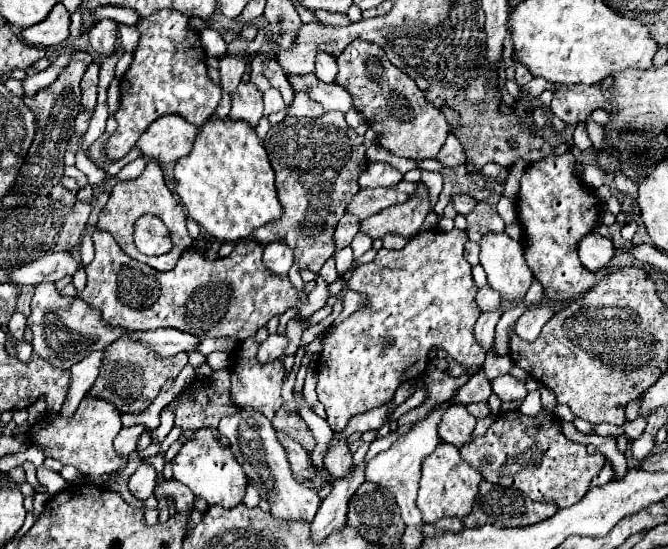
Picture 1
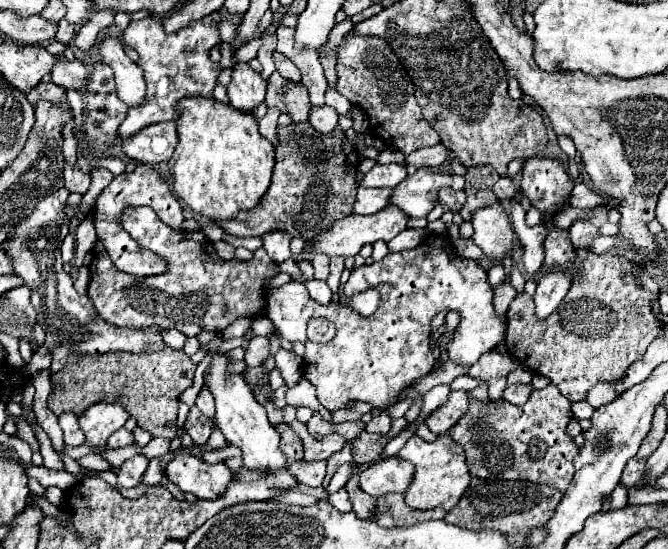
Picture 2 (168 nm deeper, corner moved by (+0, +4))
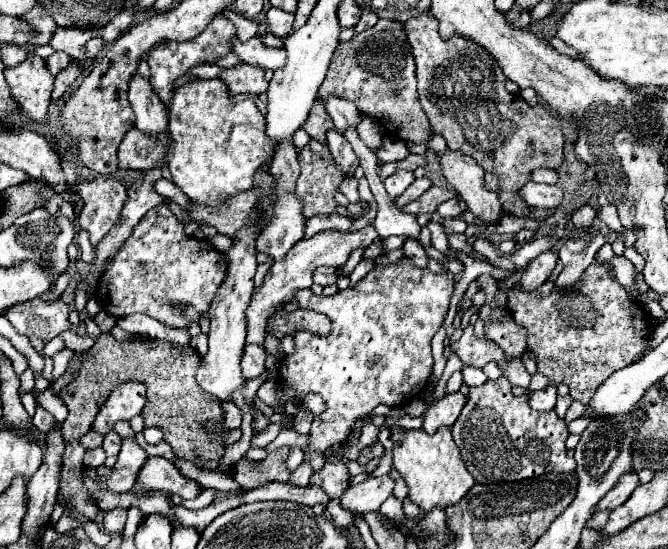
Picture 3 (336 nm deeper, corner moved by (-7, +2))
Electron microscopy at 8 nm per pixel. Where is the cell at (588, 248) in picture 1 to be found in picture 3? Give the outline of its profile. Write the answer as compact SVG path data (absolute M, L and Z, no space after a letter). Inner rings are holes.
M584 205L572 213L572 223L578 229L590 229L594 225L594 219L596 219L596 211L588 205Z

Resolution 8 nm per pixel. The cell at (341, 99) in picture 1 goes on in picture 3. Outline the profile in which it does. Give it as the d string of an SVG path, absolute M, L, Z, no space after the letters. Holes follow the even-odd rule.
M252 37L246 43L240 43L238 39L232 41L232 51L240 57L240 61L246 61L248 65L260 67L260 69L282 69L286 63L286 49L272 49L264 47L260 39Z

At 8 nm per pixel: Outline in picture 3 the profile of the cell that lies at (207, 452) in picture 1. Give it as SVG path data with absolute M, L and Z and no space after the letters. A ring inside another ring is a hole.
M150 457L148 463L144 463L144 467L140 469L136 491L162 491L180 495L182 499L196 499L204 491L204 487L198 481L184 477L172 465L172 461L164 457Z

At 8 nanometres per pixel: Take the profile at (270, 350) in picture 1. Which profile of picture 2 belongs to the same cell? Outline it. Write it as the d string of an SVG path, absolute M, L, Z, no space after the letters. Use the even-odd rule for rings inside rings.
M253 337L249 341L249 347L245 351L245 367L247 369L253 369L253 367L259 367L265 363L265 359L269 357L269 339L267 337Z

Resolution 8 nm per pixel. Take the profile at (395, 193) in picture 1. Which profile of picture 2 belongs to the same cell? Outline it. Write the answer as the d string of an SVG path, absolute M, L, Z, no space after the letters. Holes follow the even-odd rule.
M419 167L415 175L395 187L391 201L409 217L427 217L435 203L439 203L437 193L441 187L447 187L447 179L449 177L443 173Z

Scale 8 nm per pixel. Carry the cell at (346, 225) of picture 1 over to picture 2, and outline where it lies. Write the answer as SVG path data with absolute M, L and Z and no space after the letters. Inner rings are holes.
M359 187L353 213L357 213L357 215L379 213L381 209L385 209L391 203L389 201L391 193L393 193L393 189L365 189L365 187Z

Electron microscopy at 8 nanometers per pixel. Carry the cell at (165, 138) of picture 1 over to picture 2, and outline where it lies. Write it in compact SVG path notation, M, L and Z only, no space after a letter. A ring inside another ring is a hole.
M175 121L157 123L141 129L129 139L123 139L123 153L139 163L161 163L169 161L177 145L177 125Z

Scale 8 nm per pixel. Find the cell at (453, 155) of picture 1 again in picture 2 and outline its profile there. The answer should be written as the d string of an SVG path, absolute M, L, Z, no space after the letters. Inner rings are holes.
M439 143L433 147L423 147L417 149L409 155L405 155L405 165L415 165L415 167L439 167L447 161L449 151Z

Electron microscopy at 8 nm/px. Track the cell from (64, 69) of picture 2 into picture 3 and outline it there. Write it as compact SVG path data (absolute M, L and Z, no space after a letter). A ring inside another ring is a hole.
M56 51L54 55L50 55L50 57L46 59L46 63L48 63L50 73L52 73L52 75L58 75L60 71L64 71L64 69L68 67L70 57L68 57L68 55L64 55L64 51Z

